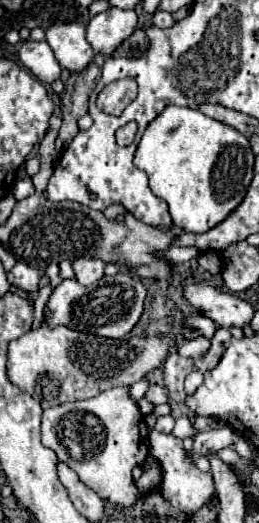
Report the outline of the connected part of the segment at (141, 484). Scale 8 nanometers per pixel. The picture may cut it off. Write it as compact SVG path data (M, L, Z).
M149 455L149 459L143 465L143 475L135 481L137 489L141 493L149 493L151 489L157 487L157 483L161 483L161 473L159 473L159 463L153 455Z

